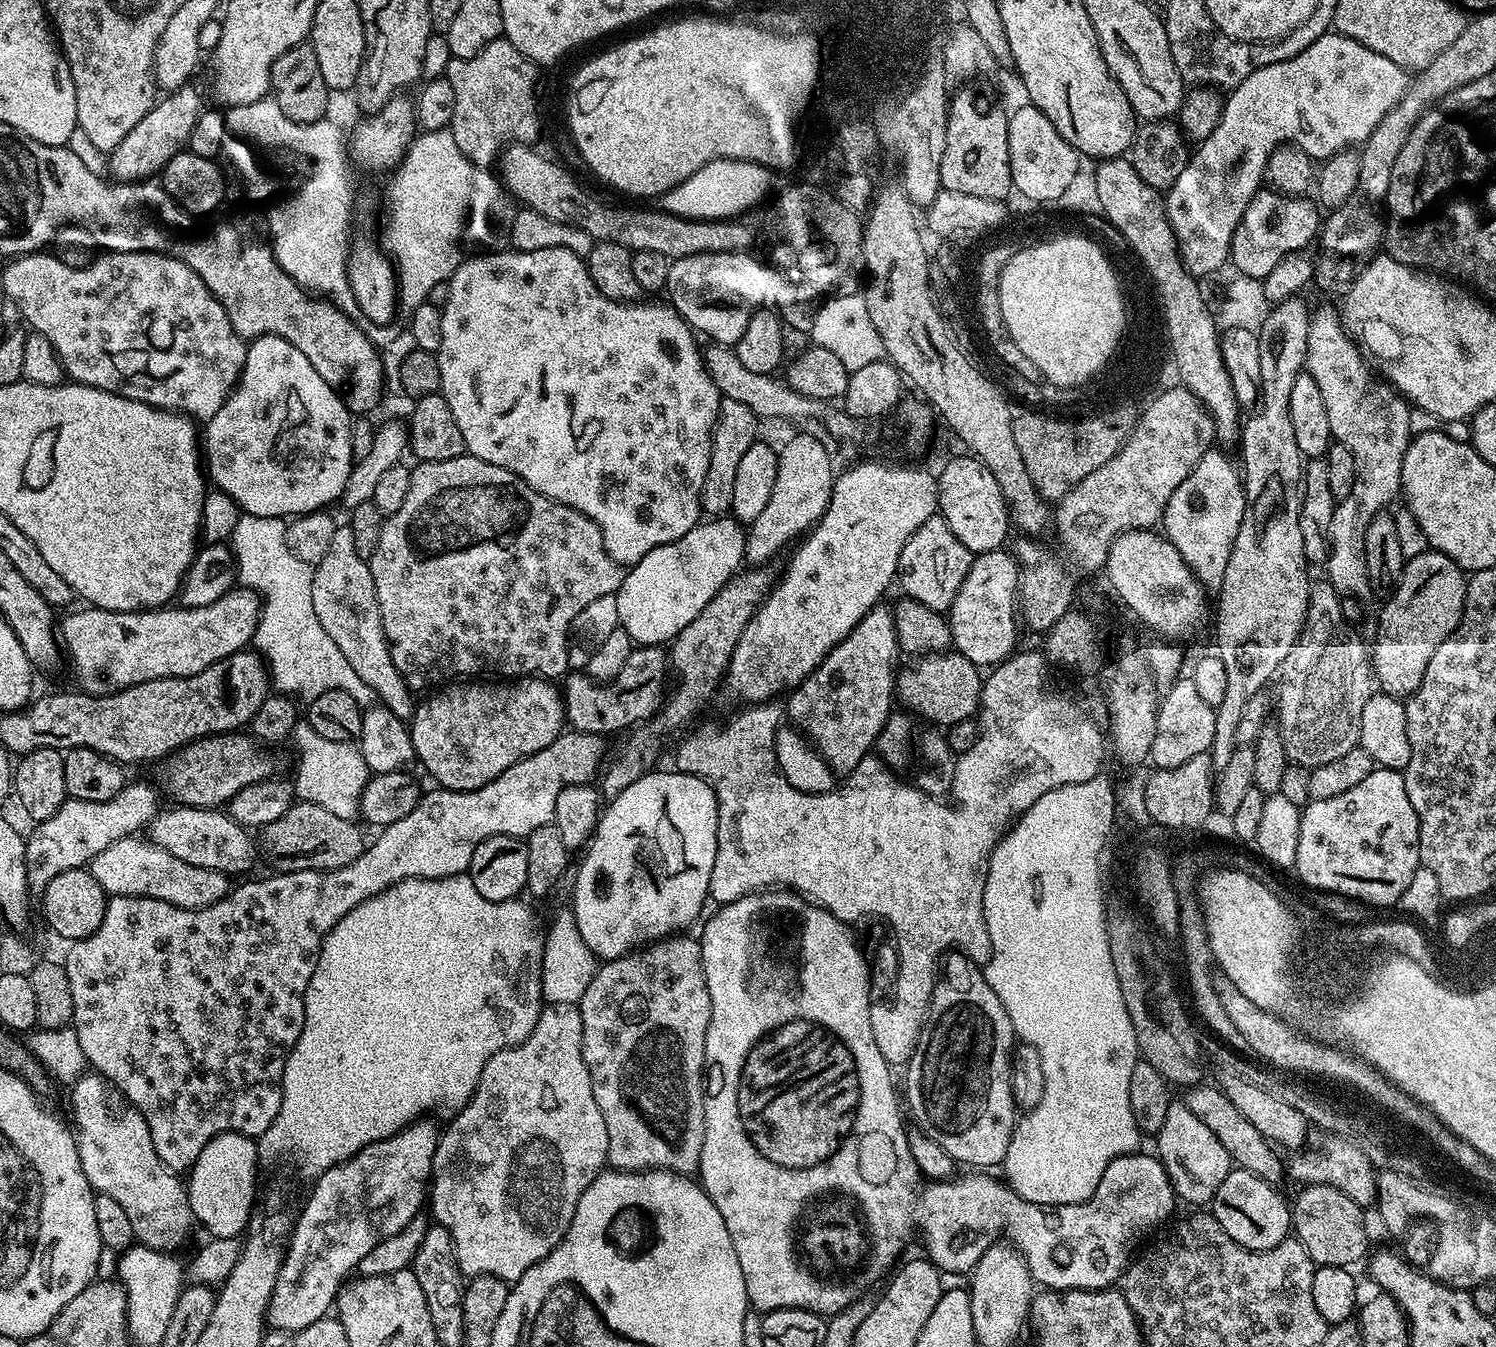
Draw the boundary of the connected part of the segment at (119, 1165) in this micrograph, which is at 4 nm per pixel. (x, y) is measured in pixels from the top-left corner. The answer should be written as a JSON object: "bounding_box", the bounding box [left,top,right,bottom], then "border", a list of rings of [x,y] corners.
{"bounding_box":[72,1074,194,1253],"border":[[[84,1074],[73,1085],[72,1092],[72,1120],[78,1158],[82,1162],[82,1174],[90,1182],[93,1193],[115,1198],[122,1206],[123,1212],[130,1218],[130,1226],[134,1226],[137,1241],[145,1248],[152,1248],[156,1252],[175,1253],[188,1240],[188,1235],[194,1229],[194,1217],[188,1201],[188,1189],[185,1181],[177,1173],[171,1172],[164,1165],[162,1158],[154,1150],[154,1140],[150,1138],[150,1128],[142,1114],[131,1106],[111,1108],[108,1102],[110,1085],[99,1074]]]}

